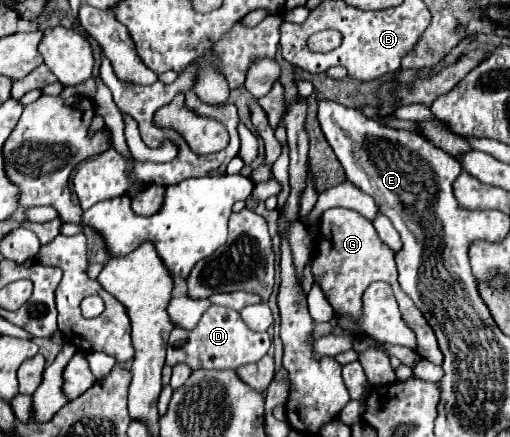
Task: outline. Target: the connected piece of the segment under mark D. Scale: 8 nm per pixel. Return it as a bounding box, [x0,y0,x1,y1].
[168,305,272,369]

